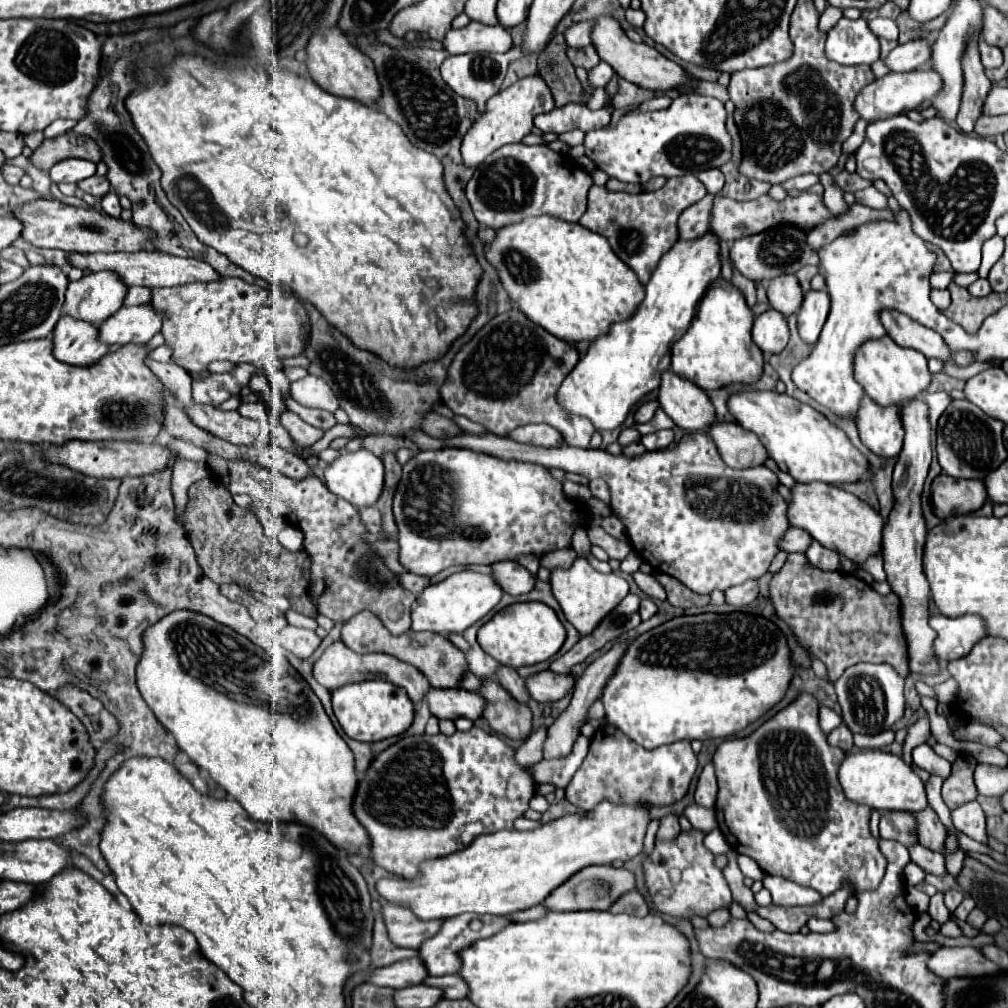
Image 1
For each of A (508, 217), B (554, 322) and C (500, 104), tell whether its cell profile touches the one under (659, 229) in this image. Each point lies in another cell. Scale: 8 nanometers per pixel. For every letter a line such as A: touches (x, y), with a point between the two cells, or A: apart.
A: touches (586, 202)
B: touches (613, 251)
C: apart

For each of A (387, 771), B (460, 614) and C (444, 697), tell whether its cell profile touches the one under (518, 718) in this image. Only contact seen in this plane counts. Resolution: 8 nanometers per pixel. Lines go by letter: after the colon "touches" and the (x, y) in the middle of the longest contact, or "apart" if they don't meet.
A: touches (497, 733)
B: apart
C: touches (484, 704)

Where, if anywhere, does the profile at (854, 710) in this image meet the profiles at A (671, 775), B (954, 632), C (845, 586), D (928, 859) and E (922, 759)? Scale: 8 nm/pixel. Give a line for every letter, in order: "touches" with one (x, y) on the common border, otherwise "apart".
A: apart
B: apart
C: touches (872, 663)
D: apart
E: apart

